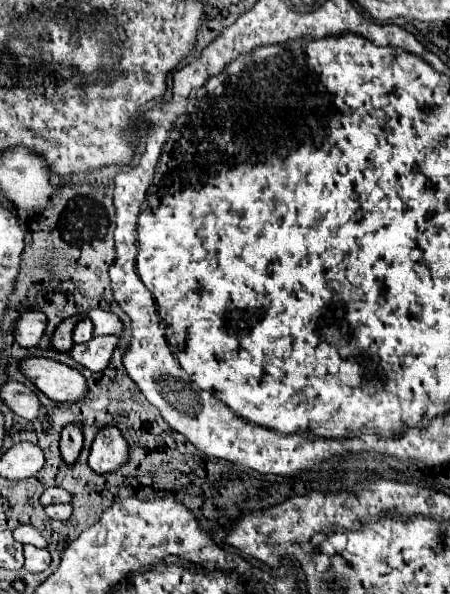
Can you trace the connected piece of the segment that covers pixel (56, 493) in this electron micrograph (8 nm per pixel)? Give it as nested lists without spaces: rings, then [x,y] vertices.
[[[47,488],[41,494],[41,504],[49,506],[49,504],[63,504],[63,502],[71,502],[71,494],[63,488]]]

